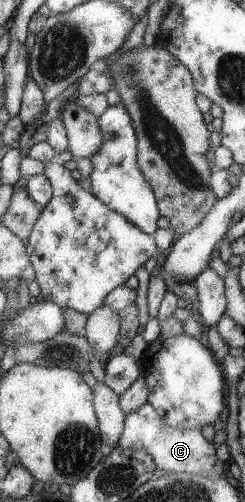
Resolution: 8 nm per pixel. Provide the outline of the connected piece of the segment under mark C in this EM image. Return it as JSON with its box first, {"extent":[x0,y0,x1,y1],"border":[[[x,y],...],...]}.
{"extent":[115,402,223,475],"border":[[[145,402],[138,410],[125,414],[122,433],[115,446],[131,450],[143,450],[154,460],[155,467],[166,473],[187,472],[191,475],[223,475],[221,465],[215,465],[215,451],[203,439],[199,430],[180,430],[165,425],[157,412]]]}

